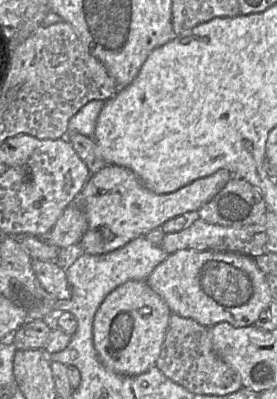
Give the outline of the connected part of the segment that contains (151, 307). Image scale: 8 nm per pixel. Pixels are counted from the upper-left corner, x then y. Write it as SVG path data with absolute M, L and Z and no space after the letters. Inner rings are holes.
M127 281L109 293L93 323L94 347L102 363L112 371L136 376L155 366L172 315L165 301L146 281Z

